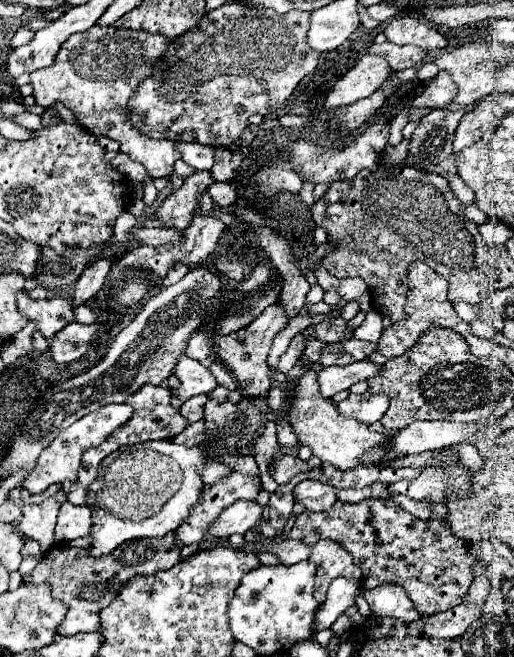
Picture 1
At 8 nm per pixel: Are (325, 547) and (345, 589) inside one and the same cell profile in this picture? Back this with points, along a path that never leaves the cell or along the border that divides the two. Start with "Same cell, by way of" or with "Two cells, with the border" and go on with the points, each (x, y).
Two cells, with the border (320, 603), (326, 600), (327, 590), (335, 578), (344, 576), (352, 581), (360, 581)

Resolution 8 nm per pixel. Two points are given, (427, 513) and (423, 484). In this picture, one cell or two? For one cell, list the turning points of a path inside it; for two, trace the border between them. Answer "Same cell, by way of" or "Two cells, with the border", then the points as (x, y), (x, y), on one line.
Two cells, with the border (393, 497), (396, 495), (405, 495), (409, 498), (412, 498), (413, 500), (430, 499), (430, 501), (434, 503)

